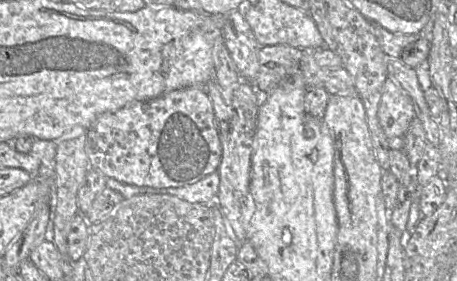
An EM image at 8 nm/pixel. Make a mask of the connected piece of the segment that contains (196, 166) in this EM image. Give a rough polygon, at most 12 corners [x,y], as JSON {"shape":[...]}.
{"shape":[[206,86],[99,116],[93,169],[135,186],[216,172]]}

